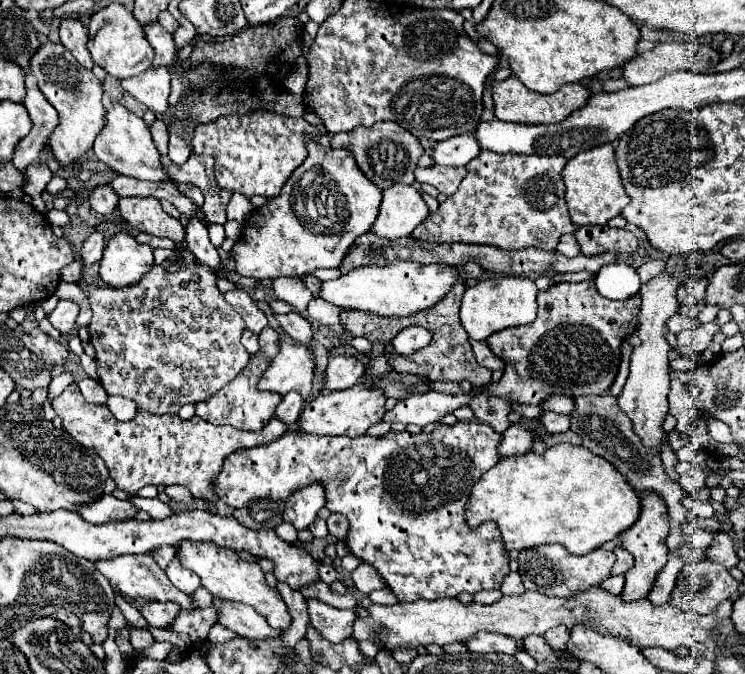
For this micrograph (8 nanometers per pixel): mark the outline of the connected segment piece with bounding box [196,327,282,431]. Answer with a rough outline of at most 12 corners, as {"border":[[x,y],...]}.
{"border":[[278,331],[258,335],[260,353],[216,395],[196,403],[212,425],[258,431],[280,395],[256,385],[276,357]]}

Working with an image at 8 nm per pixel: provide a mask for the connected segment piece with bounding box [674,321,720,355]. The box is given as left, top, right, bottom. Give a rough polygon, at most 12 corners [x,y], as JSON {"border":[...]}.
{"border":[[716,321],[676,335],[674,349],[698,355],[720,331]]}

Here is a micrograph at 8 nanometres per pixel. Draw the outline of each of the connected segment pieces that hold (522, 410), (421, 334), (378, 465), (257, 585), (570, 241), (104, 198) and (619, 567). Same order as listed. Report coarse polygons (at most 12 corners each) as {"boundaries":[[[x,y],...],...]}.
{"boundaries":[[[518,405],[512,409],[518,411],[524,419],[534,421],[540,417],[542,409],[538,405]],[[406,327],[394,337],[394,349],[410,355],[432,341],[432,331]],[[486,423],[232,453],[230,507],[318,481],[398,601],[500,589]],[[178,545],[212,595],[254,607],[272,629],[288,605],[258,563],[218,545]],[[572,235],[558,239],[556,251],[566,257],[580,255]],[[98,185],[88,203],[100,215],[112,215],[118,195],[110,185]],[[616,547],[612,575],[626,573],[634,559],[626,549]]]}

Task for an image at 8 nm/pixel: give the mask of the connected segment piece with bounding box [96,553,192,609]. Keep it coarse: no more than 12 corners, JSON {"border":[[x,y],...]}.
{"border":[[150,553],[96,561],[98,571],[126,597],[178,601],[174,589]]}

